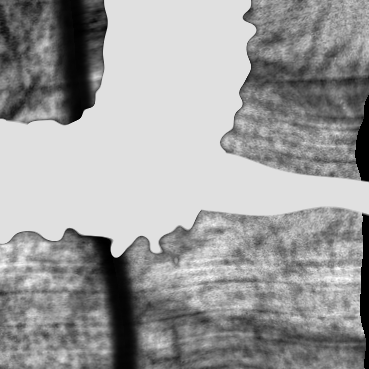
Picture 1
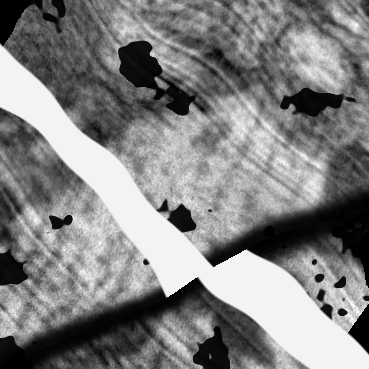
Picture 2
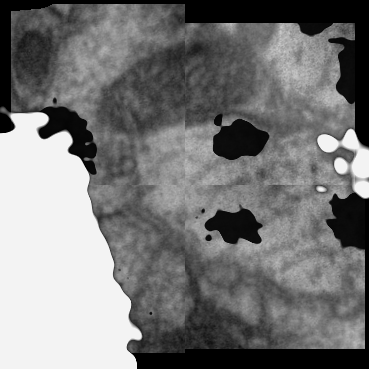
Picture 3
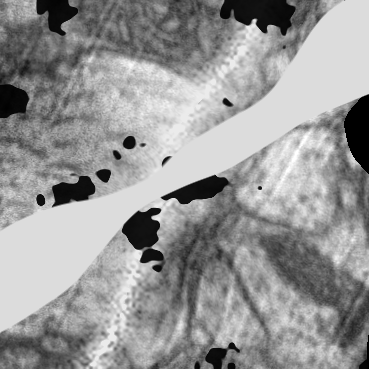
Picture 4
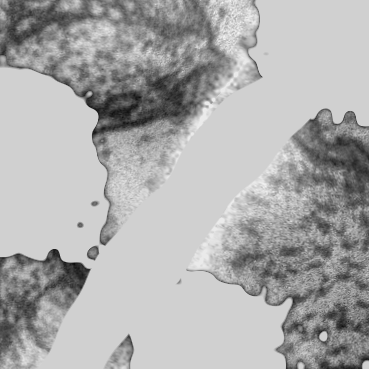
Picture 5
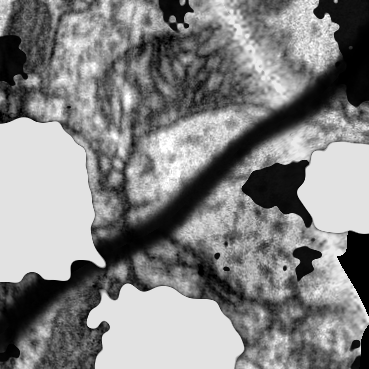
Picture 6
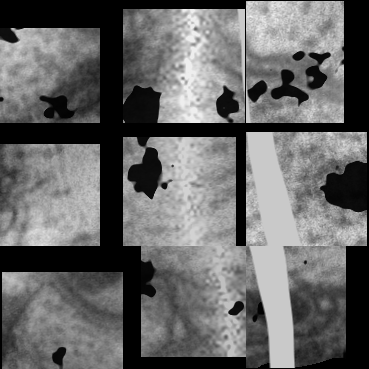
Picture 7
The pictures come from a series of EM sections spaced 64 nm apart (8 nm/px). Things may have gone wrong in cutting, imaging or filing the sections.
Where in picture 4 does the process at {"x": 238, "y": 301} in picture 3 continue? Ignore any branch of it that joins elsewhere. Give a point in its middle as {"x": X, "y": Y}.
{"x": 145, "y": 343}

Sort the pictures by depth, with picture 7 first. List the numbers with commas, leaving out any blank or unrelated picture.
7, 5, 2, 1, 3, 6, 4

